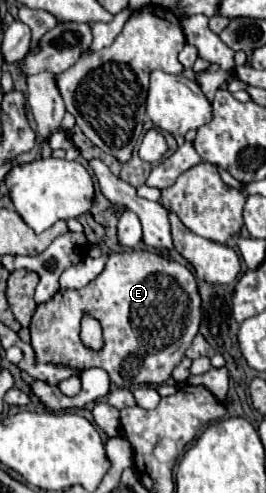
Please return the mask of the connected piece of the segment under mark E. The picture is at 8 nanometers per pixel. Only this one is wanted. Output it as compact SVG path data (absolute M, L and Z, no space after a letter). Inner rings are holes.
M127 251L127 253L111 253L105 269L99 277L87 283L81 289L59 289L51 301L41 303L35 309L31 319L31 347L35 351L35 359L39 363L67 365L73 369L91 369L99 367L109 373L109 379L117 387L131 385L161 385L171 377L173 367L183 359L187 347L199 331L201 323L201 297L197 291L195 275L175 261L169 261L151 251ZM89 315L101 323L103 329L103 349L93 351L85 347L79 339L81 319Z

